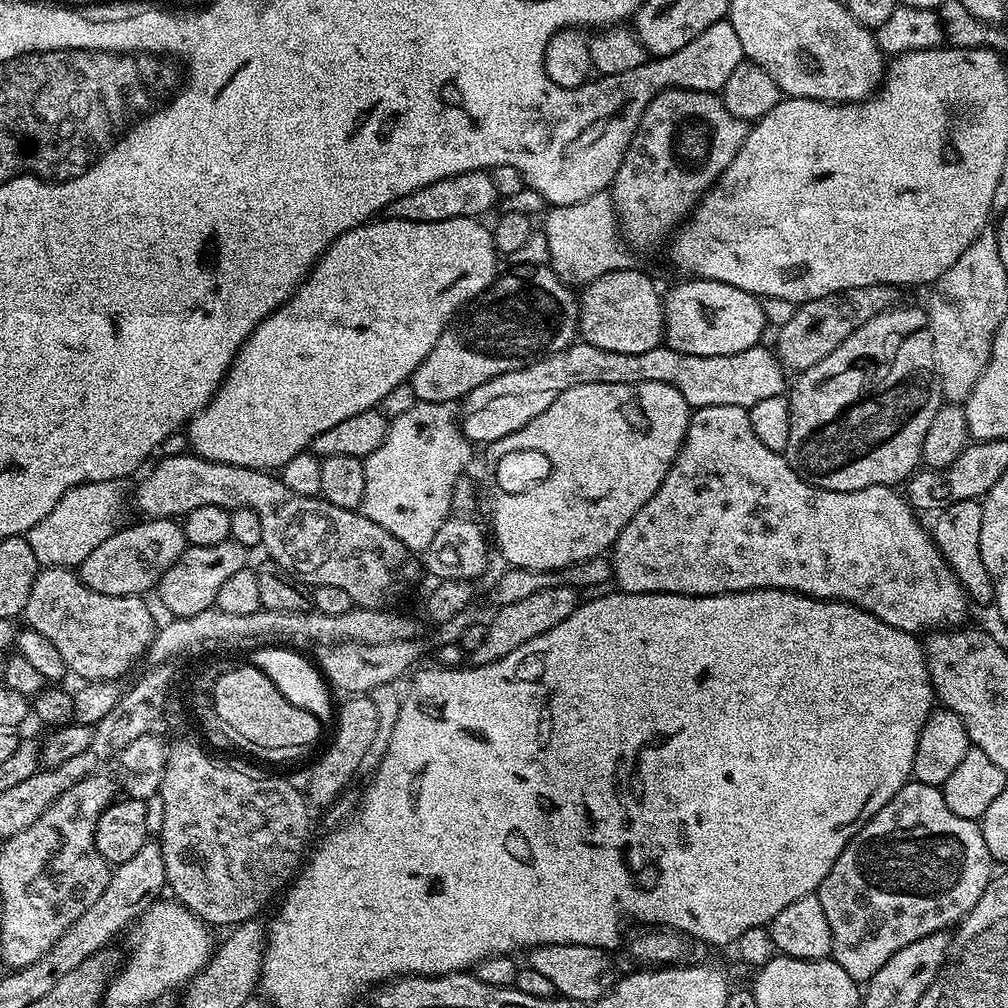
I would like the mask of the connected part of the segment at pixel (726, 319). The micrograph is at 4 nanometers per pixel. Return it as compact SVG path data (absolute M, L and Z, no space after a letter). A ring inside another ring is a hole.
M684 278L681 284L673 286L663 297L664 302L664 338L667 347L678 350L682 354L698 354L706 358L714 358L722 354L742 354L742 350L750 350L761 343L766 329L764 305L761 297L752 296L746 290L738 290L738 286L730 286L726 282L706 280L703 278Z

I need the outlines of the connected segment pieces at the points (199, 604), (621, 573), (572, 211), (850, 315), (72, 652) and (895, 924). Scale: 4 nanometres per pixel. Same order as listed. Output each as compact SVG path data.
M231 538L218 542L214 546L198 546L197 544L185 547L180 555L180 561L160 579L158 593L164 608L173 617L193 616L202 614L202 610L213 607L218 598L218 589L222 582L230 578L236 571L249 567L250 550Z
M706 406L705 408L695 409L688 417L688 429L684 435L684 445L680 447L680 452L674 458L674 462L670 466L670 470L666 474L666 478L662 482L662 486L654 494L654 498L650 498L650 502L646 502L646 506L642 506L642 510L638 510L638 514L634 514L634 518L630 518L630 522L626 522L626 526L622 530L622 534L618 534L616 543L610 549L610 559L612 561L612 574L614 584L621 592L669 592L670 594L682 594L683 596L713 596L714 594L730 594L731 592L749 592L750 590L762 590L763 588L777 588L778 590L790 590L791 592L801 592L803 596L813 596L819 600L841 600L847 604L858 606L862 610L866 610L870 614L874 614L874 618L878 618L882 622L886 622L886 626L894 626L903 632L920 634L923 628L927 630L936 630L941 626L960 626L965 623L964 620L968 616L968 608L970 609L970 601L968 593L964 591L964 587L958 582L958 578L953 574L948 563L944 561L943 554L936 549L936 541L932 539L929 529L923 528L916 519L917 513L911 504L903 495L900 496L895 487L887 488L886 486L866 486L866 490L854 490L853 492L839 492L838 490L822 490L818 486L814 486L810 482L806 482L790 465L788 465L787 456L769 450L758 437L754 435L754 430L750 426L750 414L748 409L742 406Z
M611 191L599 192L570 206L549 207L543 213L543 220L542 231L549 247L548 264L565 284L583 286L607 272L633 267L634 260L620 249L622 233Z
M879 284L878 286L858 286L854 290L842 290L834 294L826 294L822 298L814 298L810 302L799 305L796 313L786 325L782 325L775 333L774 351L776 359L789 373L799 374L810 370L830 350L834 350L858 326L866 326L870 318L889 311L901 303L901 289L895 284Z
M41 567L30 598L26 598L22 620L58 649L73 677L81 676L79 679L84 682L119 681L120 676L145 659L156 637L158 620L152 617L146 601L144 596L98 594L98 590L90 590L90 586L82 583L73 569Z
M904 784L902 790L858 830L846 850L838 854L838 862L830 866L830 874L820 883L818 895L826 922L830 922L831 959L836 960L850 978L866 982L878 974L902 946L959 925L992 881L992 867L994 861L990 850L986 850L977 821L958 818L958 814L946 806L944 793L937 785Z

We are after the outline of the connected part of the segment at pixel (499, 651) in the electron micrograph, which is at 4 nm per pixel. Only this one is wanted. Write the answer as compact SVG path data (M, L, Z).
M554 586L546 590L538 590L538 594L530 594L530 598L521 598L519 602L501 604L495 609L492 620L487 621L486 639L478 650L470 653L470 660L473 665L486 666L490 662L498 662L498 658L506 658L506 654L514 654L518 646L526 646L530 638L538 638L538 634L546 634L558 626L570 614L574 614L578 603L577 589L566 586Z

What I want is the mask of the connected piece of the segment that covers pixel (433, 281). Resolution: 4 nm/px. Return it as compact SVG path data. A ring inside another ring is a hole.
M463 216L462 218L446 218L442 222L402 222L391 218L376 218L367 224L360 224L354 230L342 234L325 250L317 260L307 280L301 283L296 293L290 297L278 310L274 310L246 338L246 342L238 350L230 370L220 383L220 389L214 394L210 403L186 425L188 440L192 443L191 451L197 456L206 458L215 464L230 466L246 466L261 470L280 470L284 464L300 452L307 452L312 447L312 440L318 438L325 430L338 426L346 418L354 418L354 414L371 412L399 386L407 381L412 371L430 354L434 342L442 334L449 320L460 311L464 305L481 296L492 285L498 275L496 260L498 253L489 225L479 219Z

